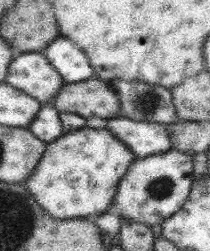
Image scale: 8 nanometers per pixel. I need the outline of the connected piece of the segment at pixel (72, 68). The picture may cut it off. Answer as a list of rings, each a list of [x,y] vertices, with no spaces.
[[[53,38],[41,52],[63,83],[85,81],[92,76],[92,68],[82,50],[72,46],[66,38]]]

